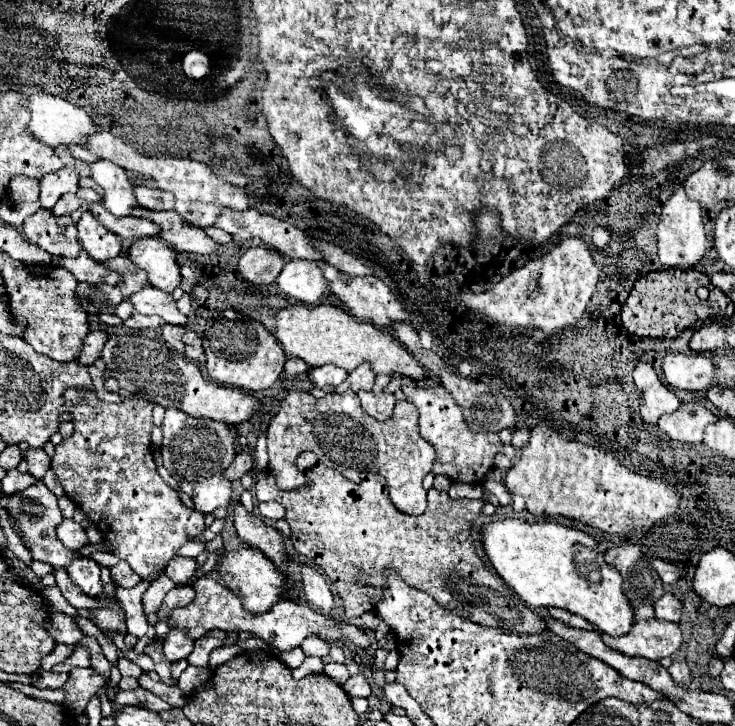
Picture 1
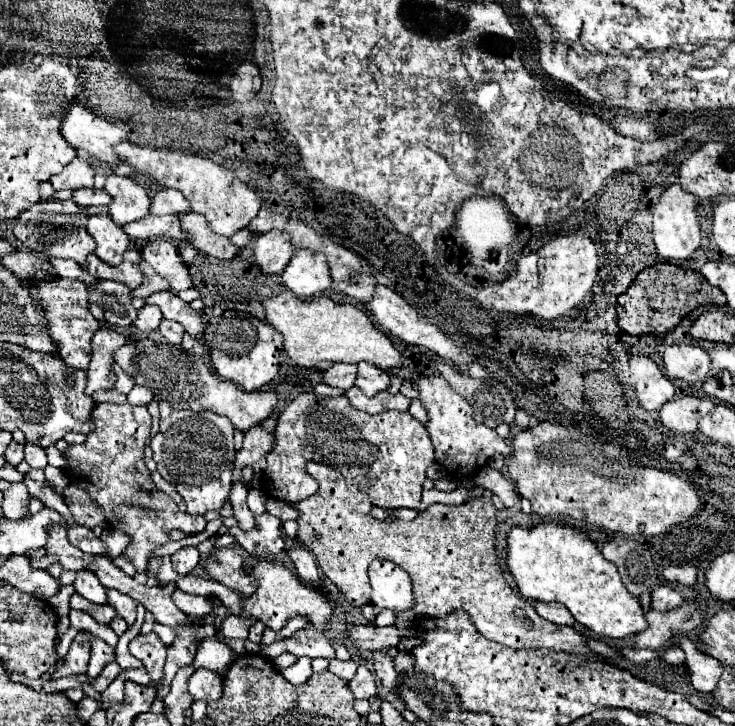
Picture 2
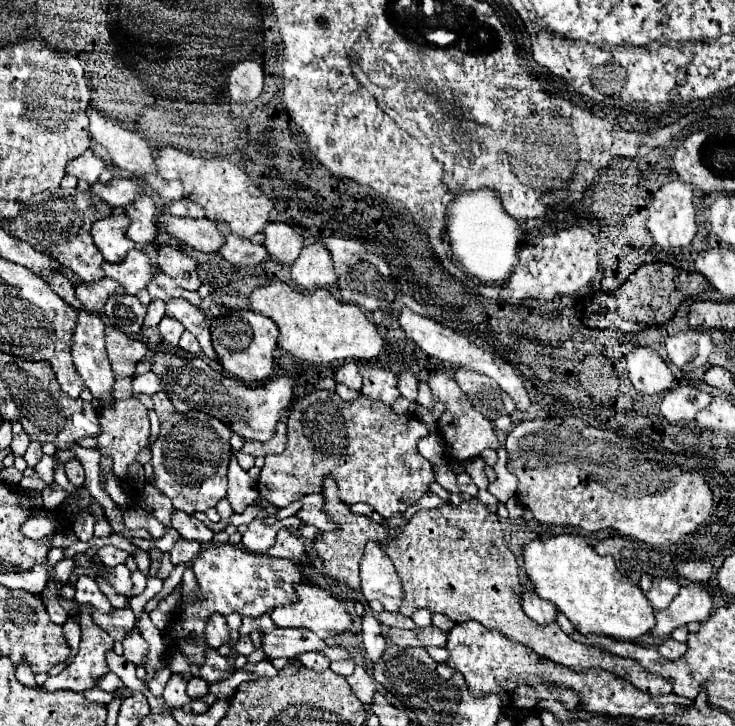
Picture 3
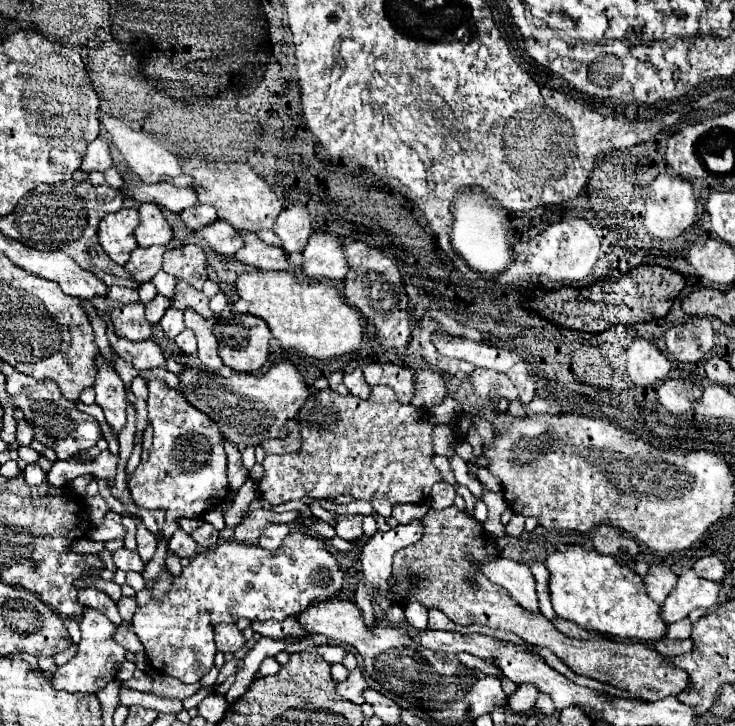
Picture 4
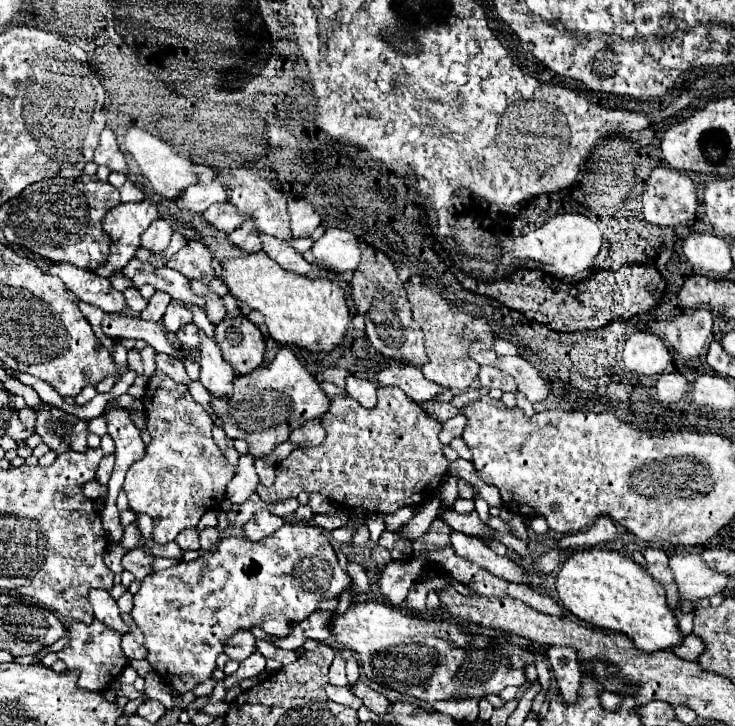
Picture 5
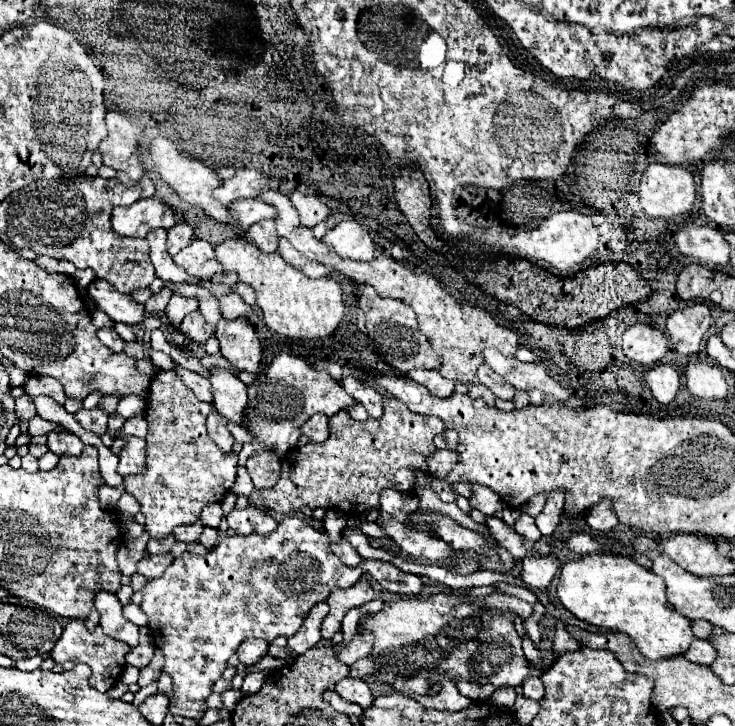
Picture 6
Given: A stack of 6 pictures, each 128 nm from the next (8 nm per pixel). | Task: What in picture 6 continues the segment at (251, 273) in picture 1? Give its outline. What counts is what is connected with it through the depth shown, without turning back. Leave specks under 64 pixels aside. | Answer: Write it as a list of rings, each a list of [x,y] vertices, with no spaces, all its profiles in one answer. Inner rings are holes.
[[[294,192],[290,198],[294,202],[294,208],[298,210],[302,226],[306,226],[306,228],[314,228],[314,224],[318,224],[320,220],[324,220],[330,214],[330,208],[320,200],[318,194]]]

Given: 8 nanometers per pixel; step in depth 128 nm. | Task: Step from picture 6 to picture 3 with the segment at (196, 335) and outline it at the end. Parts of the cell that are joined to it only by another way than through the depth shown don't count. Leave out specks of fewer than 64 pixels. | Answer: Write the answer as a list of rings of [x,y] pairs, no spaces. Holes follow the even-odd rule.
[[[184,332],[184,334],[182,334],[182,338],[180,338],[178,346],[180,346],[182,350],[186,350],[186,352],[192,352],[192,354],[200,354],[200,346],[198,346],[198,340],[196,340],[196,338],[194,338],[190,332]]]

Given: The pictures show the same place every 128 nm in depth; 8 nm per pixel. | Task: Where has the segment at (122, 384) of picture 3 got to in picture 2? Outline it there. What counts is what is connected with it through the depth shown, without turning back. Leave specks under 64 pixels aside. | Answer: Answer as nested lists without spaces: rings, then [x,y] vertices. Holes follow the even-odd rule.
[[[98,390],[92,394],[94,402],[100,404],[100,402],[114,402],[114,404],[124,404],[126,402],[126,394],[118,392],[118,390]]]

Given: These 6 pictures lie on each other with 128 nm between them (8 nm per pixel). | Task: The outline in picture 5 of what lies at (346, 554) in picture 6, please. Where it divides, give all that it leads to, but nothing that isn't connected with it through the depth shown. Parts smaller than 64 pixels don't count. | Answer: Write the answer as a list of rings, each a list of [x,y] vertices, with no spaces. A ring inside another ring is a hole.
[[[348,560],[348,574],[354,580],[354,586],[358,592],[366,592],[368,590],[368,576],[364,572],[364,568],[360,564],[356,564],[354,560]]]

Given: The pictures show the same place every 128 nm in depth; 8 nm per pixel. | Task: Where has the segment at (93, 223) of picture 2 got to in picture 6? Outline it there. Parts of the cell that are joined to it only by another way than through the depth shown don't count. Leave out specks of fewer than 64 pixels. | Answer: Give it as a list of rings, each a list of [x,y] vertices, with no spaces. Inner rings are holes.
[[[140,198],[130,206],[114,208],[112,228],[120,236],[146,238],[150,230],[172,228],[176,224],[174,210],[162,198]],[[77,269],[75,272],[73,279],[79,289],[86,289],[88,285],[94,280],[95,272],[90,269]]]

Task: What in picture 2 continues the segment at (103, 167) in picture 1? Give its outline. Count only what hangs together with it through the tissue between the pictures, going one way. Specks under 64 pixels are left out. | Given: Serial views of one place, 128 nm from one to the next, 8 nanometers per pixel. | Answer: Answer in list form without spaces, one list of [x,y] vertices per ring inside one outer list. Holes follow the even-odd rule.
[[[110,174],[106,178],[106,192],[112,196],[110,216],[116,224],[130,224],[140,220],[150,210],[152,200],[144,186],[140,186],[136,180]]]

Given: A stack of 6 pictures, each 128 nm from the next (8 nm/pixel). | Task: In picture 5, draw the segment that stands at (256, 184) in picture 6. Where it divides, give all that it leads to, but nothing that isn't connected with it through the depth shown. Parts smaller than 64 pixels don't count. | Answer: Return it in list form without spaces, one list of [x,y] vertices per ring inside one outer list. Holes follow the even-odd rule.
[[[212,182],[212,184],[198,184],[198,186],[190,186],[178,200],[176,206],[190,210],[190,212],[204,212],[208,206],[216,204],[216,202],[226,202],[228,194],[226,194],[226,186],[220,182]]]

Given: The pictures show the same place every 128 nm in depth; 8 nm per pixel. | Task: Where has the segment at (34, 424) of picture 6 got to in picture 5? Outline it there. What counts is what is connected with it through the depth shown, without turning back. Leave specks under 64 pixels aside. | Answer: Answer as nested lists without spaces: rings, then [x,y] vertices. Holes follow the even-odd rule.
[[[11,411],[11,413],[8,434],[10,434],[14,440],[18,440],[18,442],[22,442],[22,440],[26,440],[28,436],[32,436],[32,434],[34,434],[34,428],[24,428],[24,424],[20,424],[20,418],[18,418],[13,411]]]

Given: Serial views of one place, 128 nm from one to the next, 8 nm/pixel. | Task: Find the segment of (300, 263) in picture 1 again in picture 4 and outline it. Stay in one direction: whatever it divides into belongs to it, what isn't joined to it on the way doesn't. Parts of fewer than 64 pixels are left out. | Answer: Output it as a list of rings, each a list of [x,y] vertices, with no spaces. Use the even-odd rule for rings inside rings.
[[[316,232],[304,248],[302,274],[318,282],[342,282],[348,274],[348,260],[344,256],[342,238],[332,232]]]

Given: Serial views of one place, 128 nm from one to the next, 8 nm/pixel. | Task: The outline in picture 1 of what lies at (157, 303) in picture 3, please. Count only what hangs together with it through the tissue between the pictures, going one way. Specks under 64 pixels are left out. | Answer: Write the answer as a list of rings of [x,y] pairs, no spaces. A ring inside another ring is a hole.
[[[132,314],[126,322],[124,322],[128,328],[136,328],[136,330],[144,330],[144,328],[160,328],[162,326],[162,320],[160,316],[144,316],[144,314]]]

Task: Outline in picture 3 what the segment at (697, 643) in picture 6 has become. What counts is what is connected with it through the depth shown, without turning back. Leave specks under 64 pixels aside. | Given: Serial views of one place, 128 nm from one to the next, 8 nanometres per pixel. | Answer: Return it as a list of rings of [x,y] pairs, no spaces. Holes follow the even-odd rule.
[[[668,638],[668,640],[664,640],[664,642],[658,646],[658,652],[660,652],[664,658],[668,658],[668,660],[676,660],[676,658],[680,658],[680,656],[686,652],[686,644]]]

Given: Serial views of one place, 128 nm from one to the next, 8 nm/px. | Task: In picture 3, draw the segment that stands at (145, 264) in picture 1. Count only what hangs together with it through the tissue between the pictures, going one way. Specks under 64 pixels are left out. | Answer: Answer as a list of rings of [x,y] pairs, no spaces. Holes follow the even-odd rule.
[[[160,246],[158,248],[158,266],[164,274],[174,278],[174,282],[186,290],[198,290],[198,262],[192,254],[178,250],[174,246]]]

